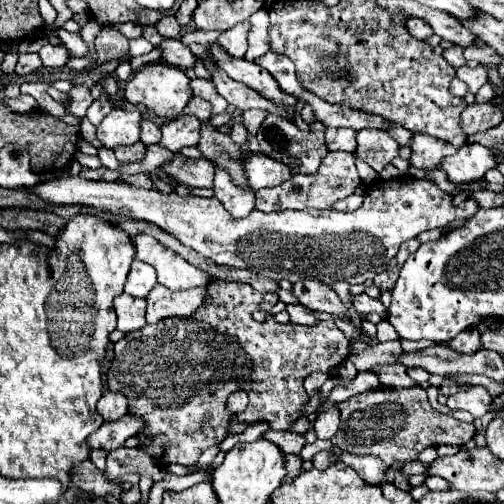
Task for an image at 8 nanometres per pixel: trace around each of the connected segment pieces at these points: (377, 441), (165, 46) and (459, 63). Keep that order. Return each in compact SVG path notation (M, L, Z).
M386 388L386 394L384 394L384 390L374 390L374 392L366 392L366 394L354 396L350 400L344 400L344 402L338 404L338 410L340 410L340 428L334 434L332 444L338 446L338 448L342 448L344 452L350 452L350 454L356 454L356 456L376 456L386 466L392 466L394 462L412 462L412 460L418 458L418 454L426 446L464 444L464 442L468 442L476 434L472 423L454 420L454 418L444 416L438 410L434 410L428 404L424 388L420 390L420 402L418 402L418 406L414 404L414 392L410 396L406 390L388 390Z
M168 38L164 40L160 46L162 50L162 60L172 64L172 66L178 66L178 68L188 68L188 66L194 66L194 60L196 56L190 52L188 46L184 46L180 40L174 40L174 38Z
M458 46L448 48L448 50L444 52L444 58L446 58L446 62L450 62L456 70L458 70L458 68L462 68L462 66L466 64L466 60L464 60L464 56L462 56L462 50L460 50Z

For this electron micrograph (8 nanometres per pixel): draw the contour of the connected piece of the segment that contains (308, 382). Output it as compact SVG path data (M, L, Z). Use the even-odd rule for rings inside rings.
M314 372L314 374L310 374L308 378L304 378L306 394L308 394L308 396L314 396L326 380L328 380L328 374L324 374L324 372Z

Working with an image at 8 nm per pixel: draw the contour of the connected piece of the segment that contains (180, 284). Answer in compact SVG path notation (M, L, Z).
M136 234L134 246L136 246L136 260L154 266L158 274L158 284L166 286L168 290L206 286L210 282L210 276L206 272L188 264L182 256L174 254L172 250L164 248L150 234Z

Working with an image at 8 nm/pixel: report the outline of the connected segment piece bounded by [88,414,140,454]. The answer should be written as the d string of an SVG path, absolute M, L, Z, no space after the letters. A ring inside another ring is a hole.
M128 414L124 418L120 418L120 422L106 422L102 424L96 434L88 436L88 446L90 450L104 450L106 454L120 448L126 438L136 436L140 432L140 422L136 422L136 418L128 418Z

